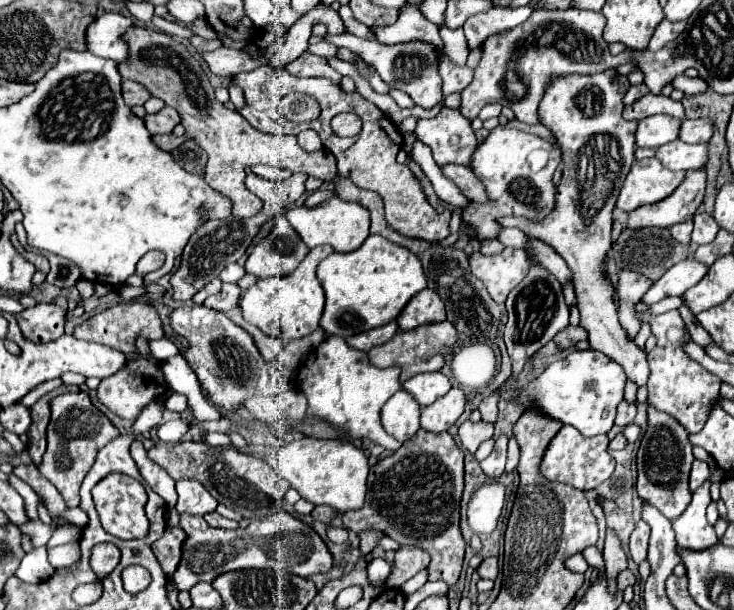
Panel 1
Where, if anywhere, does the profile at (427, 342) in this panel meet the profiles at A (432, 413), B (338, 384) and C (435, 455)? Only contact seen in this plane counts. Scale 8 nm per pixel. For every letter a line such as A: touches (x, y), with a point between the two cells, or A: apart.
A: apart
B: touches (385, 367)
C: apart

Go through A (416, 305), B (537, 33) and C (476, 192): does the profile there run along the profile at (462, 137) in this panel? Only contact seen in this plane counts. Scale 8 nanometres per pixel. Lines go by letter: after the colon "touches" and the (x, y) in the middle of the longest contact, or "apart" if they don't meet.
A: apart
B: touches (464, 115)
C: touches (457, 164)

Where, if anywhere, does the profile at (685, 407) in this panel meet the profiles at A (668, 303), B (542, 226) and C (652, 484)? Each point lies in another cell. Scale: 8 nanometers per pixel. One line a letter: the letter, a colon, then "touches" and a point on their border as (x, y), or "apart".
A: touches (659, 314)
B: touches (648, 367)
C: touches (671, 415)

